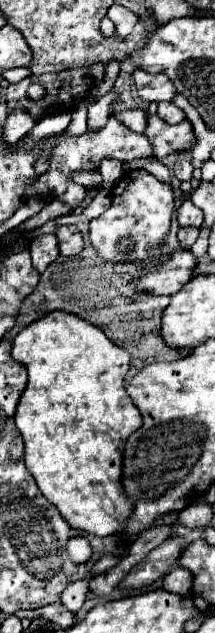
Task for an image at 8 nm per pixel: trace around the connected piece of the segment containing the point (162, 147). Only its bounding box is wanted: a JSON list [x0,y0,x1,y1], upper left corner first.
[144,114,198,160]

